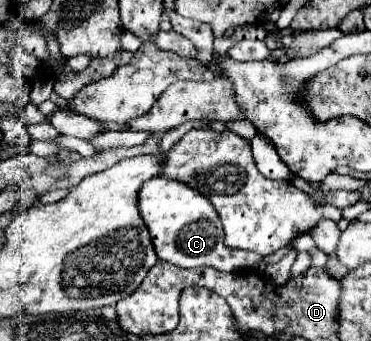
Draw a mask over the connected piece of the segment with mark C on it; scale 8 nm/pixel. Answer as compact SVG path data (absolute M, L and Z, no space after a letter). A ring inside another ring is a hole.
M154 177L146 181L138 193L142 219L150 229L156 255L176 267L214 267L218 271L244 271L262 261L258 253L228 249L224 245L224 229L214 205L200 191L184 185L182 181L172 181L166 177Z

